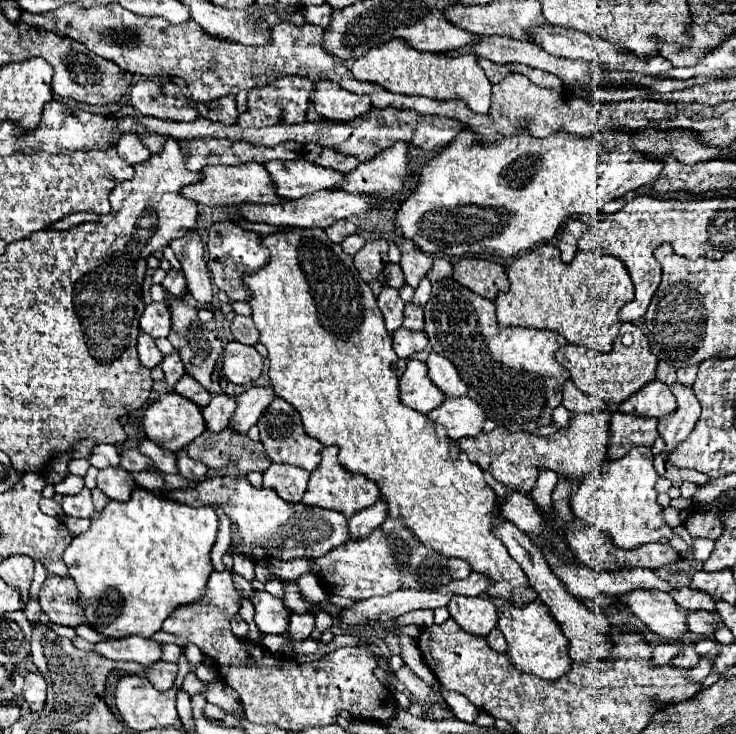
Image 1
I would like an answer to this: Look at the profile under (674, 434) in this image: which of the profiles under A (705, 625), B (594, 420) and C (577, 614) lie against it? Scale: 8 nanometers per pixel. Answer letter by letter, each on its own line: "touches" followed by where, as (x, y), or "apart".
A: apart
B: apart
C: apart

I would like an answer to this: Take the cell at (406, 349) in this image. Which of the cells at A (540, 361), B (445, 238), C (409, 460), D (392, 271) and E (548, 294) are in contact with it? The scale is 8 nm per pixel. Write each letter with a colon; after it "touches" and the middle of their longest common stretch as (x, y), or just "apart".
A: touches (427, 337)
B: apart
C: touches (394, 349)
D: apart
E: apart

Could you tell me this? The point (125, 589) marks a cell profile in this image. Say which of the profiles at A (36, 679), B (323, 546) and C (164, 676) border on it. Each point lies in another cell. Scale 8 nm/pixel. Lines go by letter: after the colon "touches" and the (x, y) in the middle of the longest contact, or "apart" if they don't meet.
A: apart
B: touches (186, 504)
C: apart

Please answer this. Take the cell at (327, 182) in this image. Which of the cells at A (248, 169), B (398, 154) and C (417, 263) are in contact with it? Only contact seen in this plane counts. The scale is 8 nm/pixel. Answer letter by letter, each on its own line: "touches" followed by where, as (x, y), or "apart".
A: touches (273, 181)
B: touches (342, 181)
C: apart

